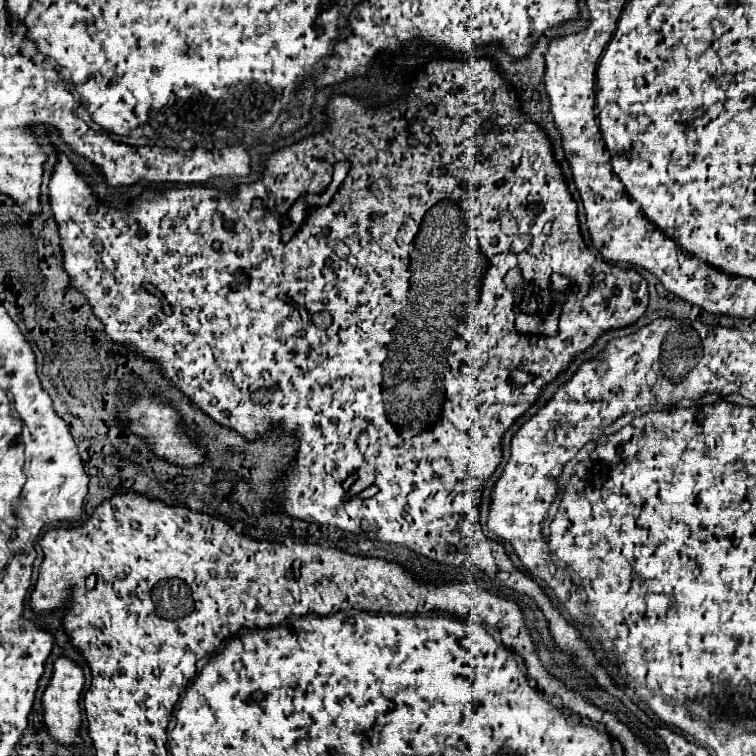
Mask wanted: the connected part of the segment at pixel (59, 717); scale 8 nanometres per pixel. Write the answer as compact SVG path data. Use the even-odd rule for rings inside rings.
M57 658L53 664L53 678L43 694L43 710L45 710L45 724L49 734L63 744L79 742L79 726L81 726L81 714L79 714L79 694L83 690L83 672L81 668L69 660L69 658Z

